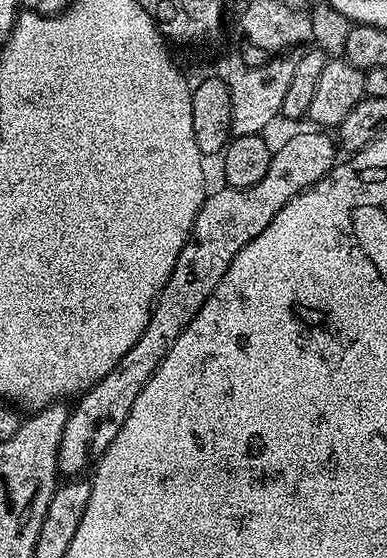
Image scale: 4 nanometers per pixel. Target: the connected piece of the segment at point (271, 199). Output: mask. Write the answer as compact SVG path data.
M322 130L313 131L298 132L295 136L288 137L279 148L277 145L273 149L274 157L268 166L268 174L264 174L264 178L260 178L256 186L247 188L222 186L219 192L211 191L207 195L200 206L200 214L196 214L196 222L192 226L188 242L184 242L184 250L180 250L180 258L176 258L176 266L172 266L172 274L168 282L158 293L158 300L154 303L154 309L148 318L148 326L144 326L144 334L140 334L140 342L136 342L136 346L132 346L132 350L128 350L128 354L124 354L124 358L120 358L120 362L116 362L116 366L112 366L112 370L108 370L108 374L104 374L102 380L97 380L87 392L77 397L75 404L78 405L73 405L64 434L60 438L58 471L63 477L74 478L85 473L82 471L86 467L89 469L92 461L97 462L104 454L104 450L108 450L112 438L120 434L120 426L124 426L124 418L128 418L128 410L132 410L132 402L136 402L136 394L140 394L140 390L148 386L148 378L156 374L160 362L164 362L168 350L172 350L172 342L176 342L176 338L184 334L188 322L196 318L200 306L204 306L204 302L208 302L216 286L220 286L228 266L232 266L234 255L244 250L244 246L248 246L248 242L252 242L256 234L261 234L267 228L268 222L272 222L272 218L276 218L276 214L284 210L284 206L293 196L320 182L320 178L324 178L334 169L340 156L335 137L325 136L327 133Z

